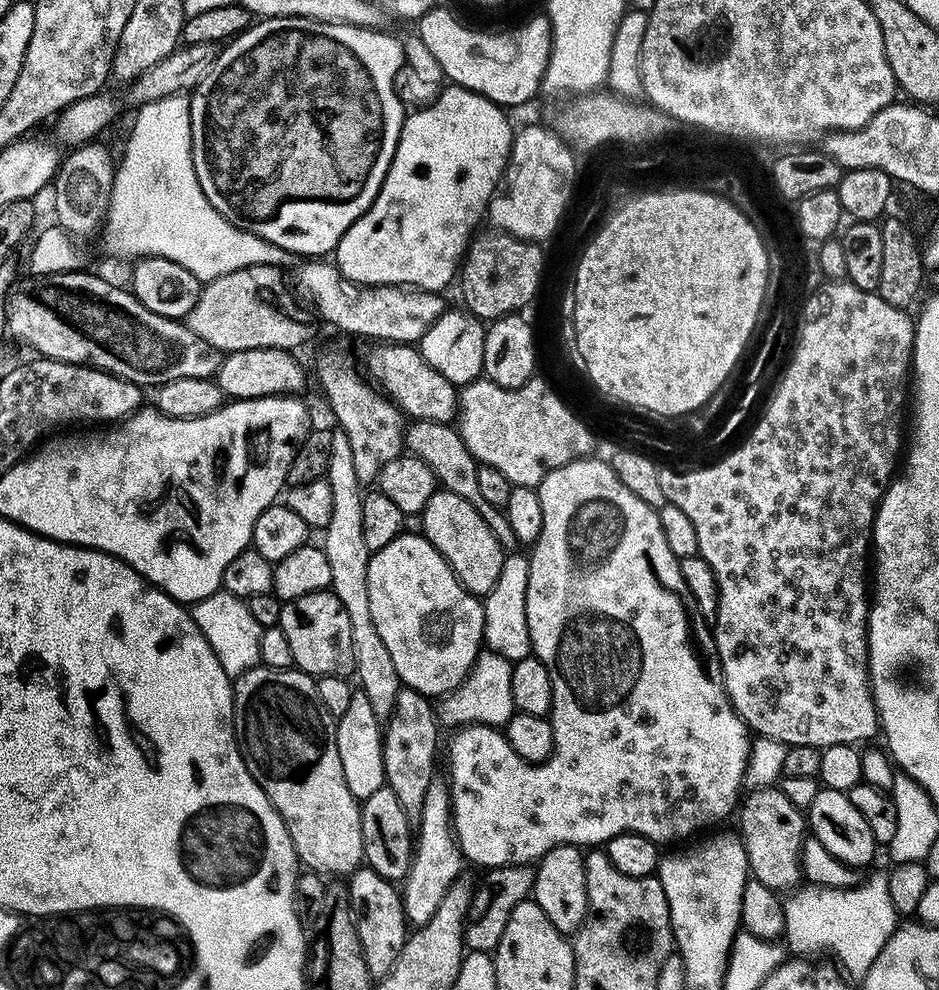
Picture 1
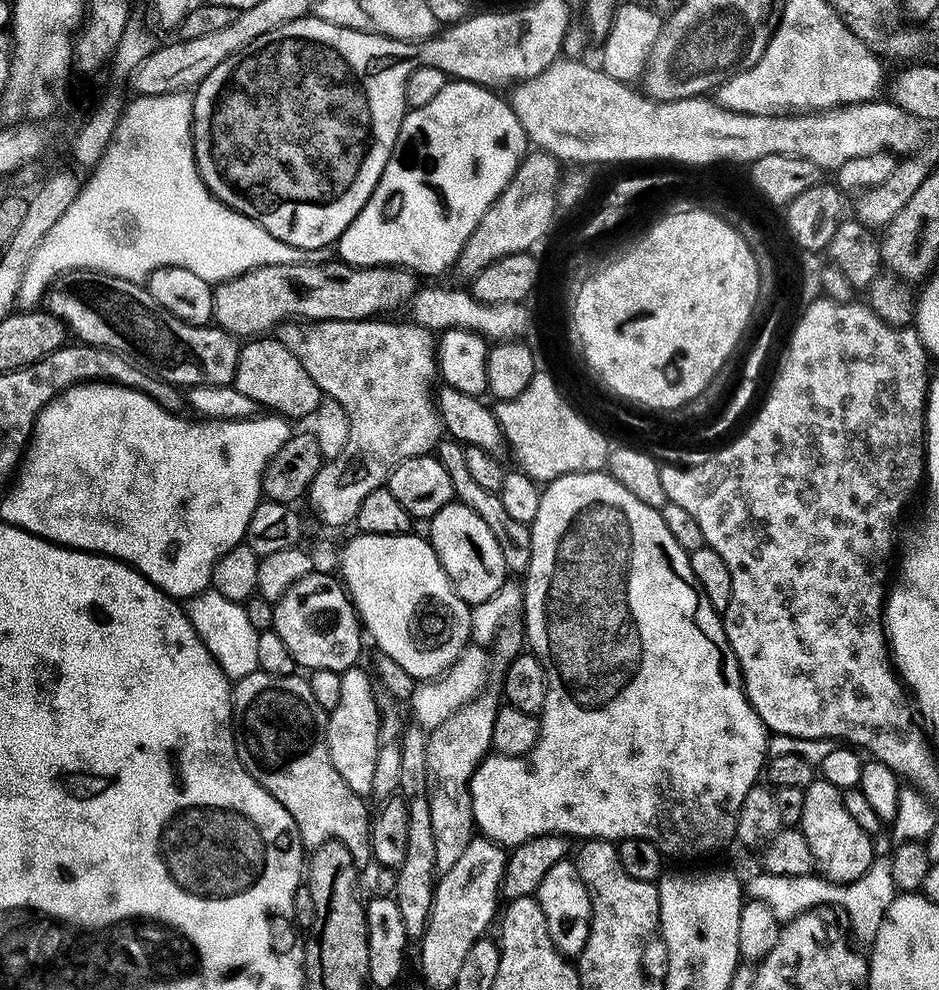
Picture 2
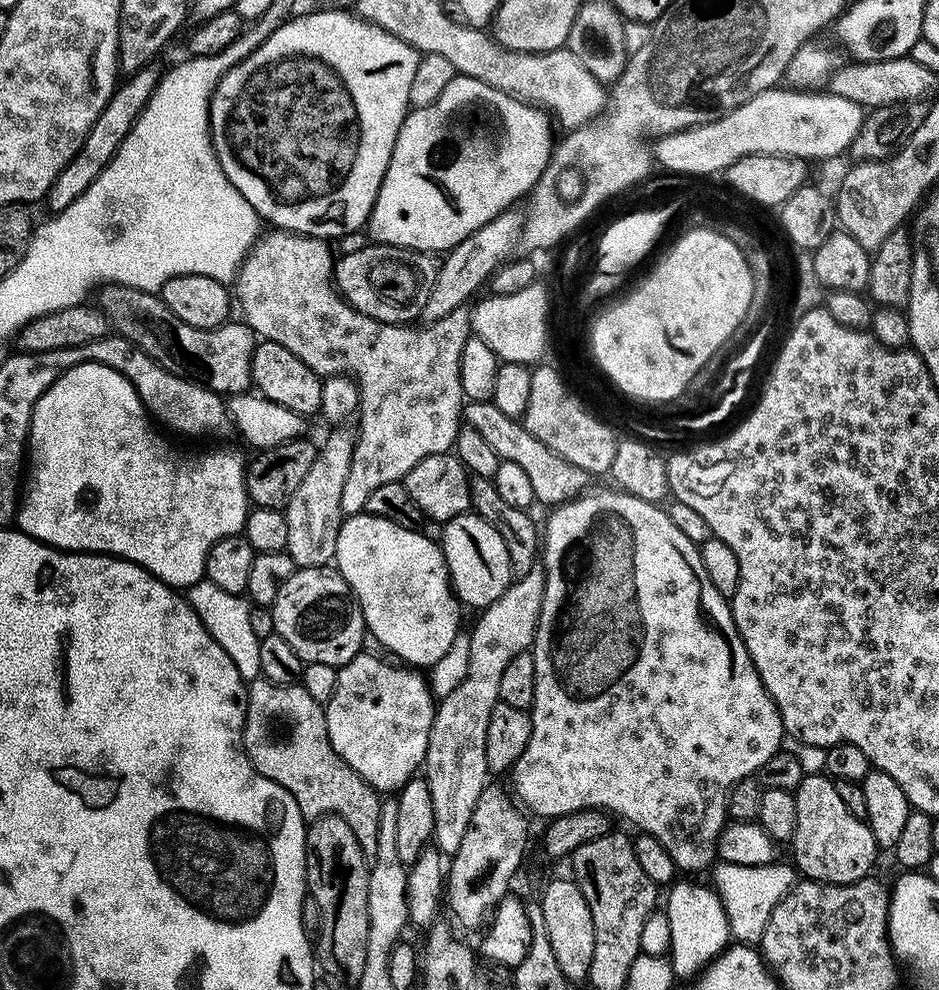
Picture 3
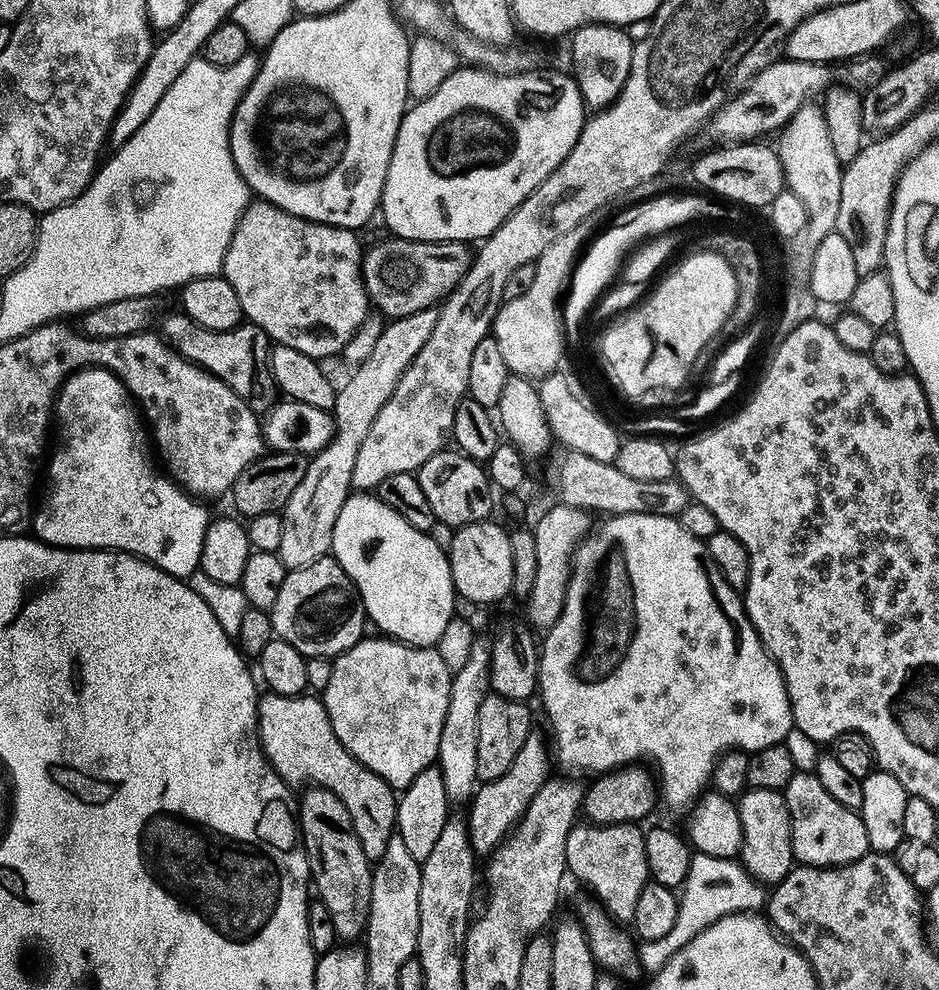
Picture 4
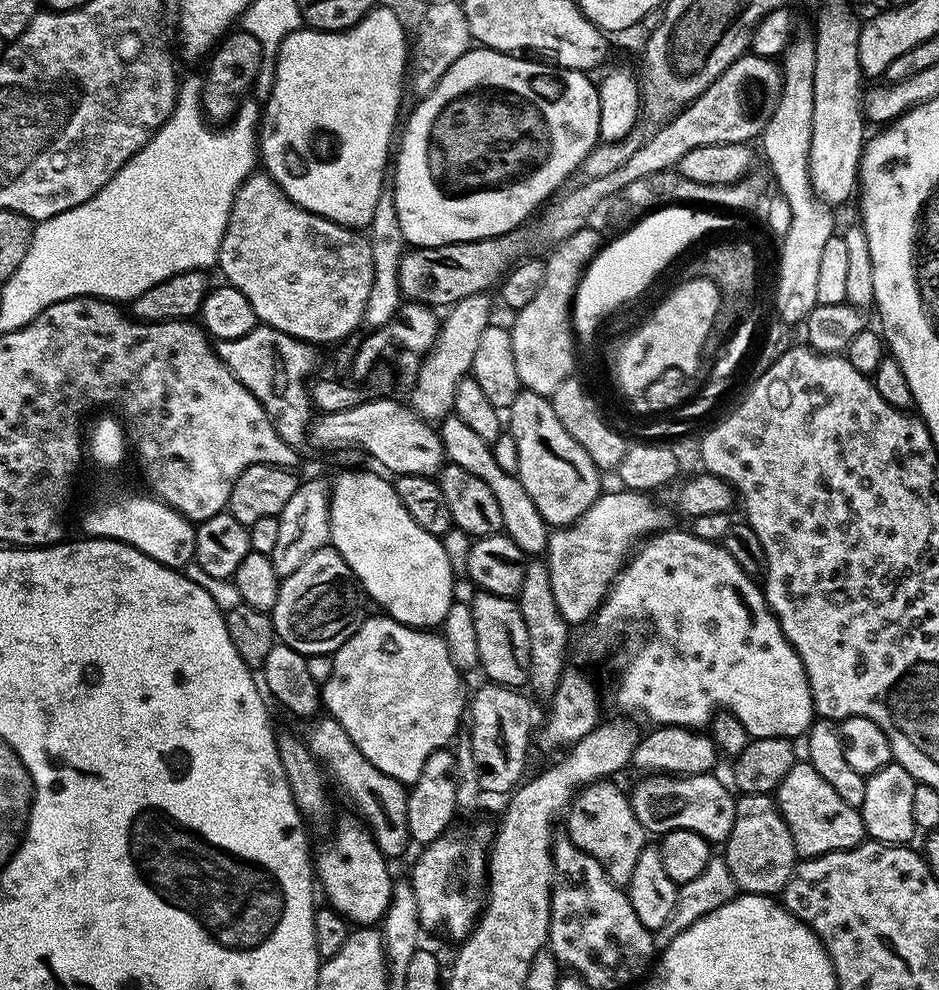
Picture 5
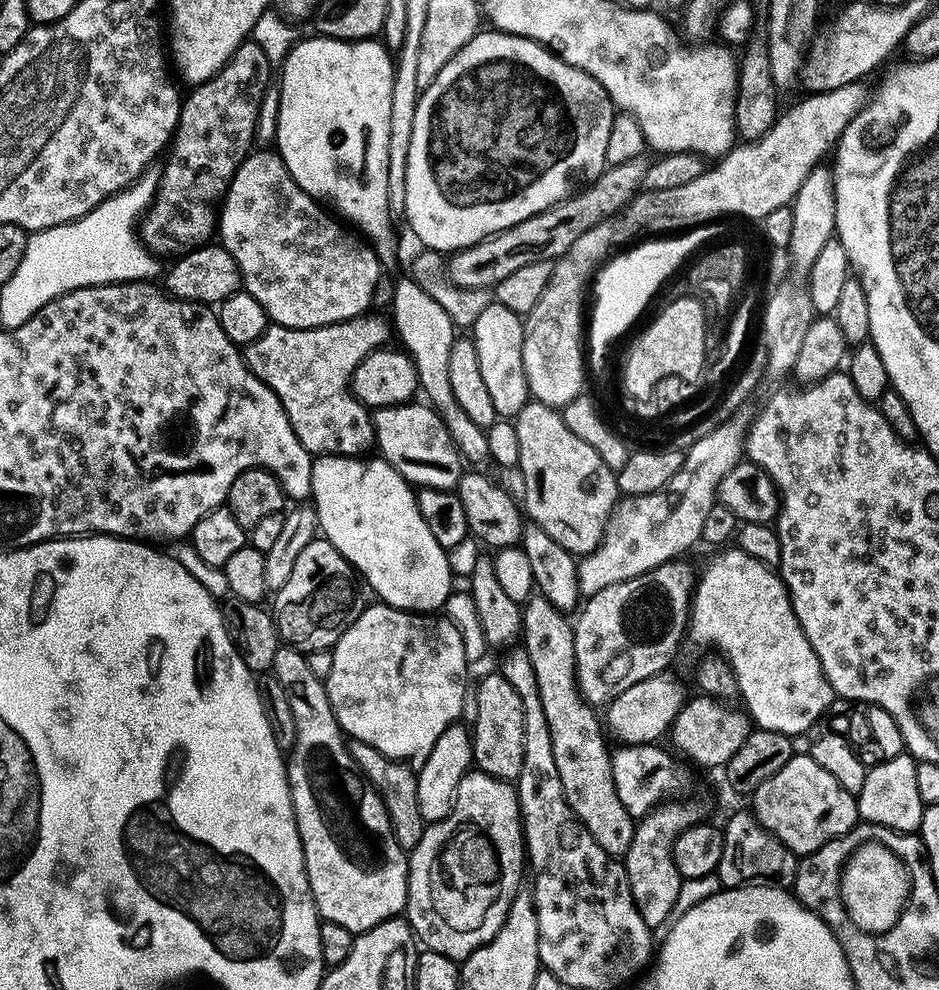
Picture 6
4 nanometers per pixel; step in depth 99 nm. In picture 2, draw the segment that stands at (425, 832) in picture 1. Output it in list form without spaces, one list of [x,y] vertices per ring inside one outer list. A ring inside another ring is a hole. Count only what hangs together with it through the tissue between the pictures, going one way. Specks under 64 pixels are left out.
[[[479,694],[466,706],[445,721],[438,730],[427,733],[428,778],[430,781],[429,806],[434,830],[436,871],[443,874],[458,862],[459,856],[474,839],[476,819],[472,813],[470,782],[476,765],[489,755],[492,739],[488,736],[488,698]]]

